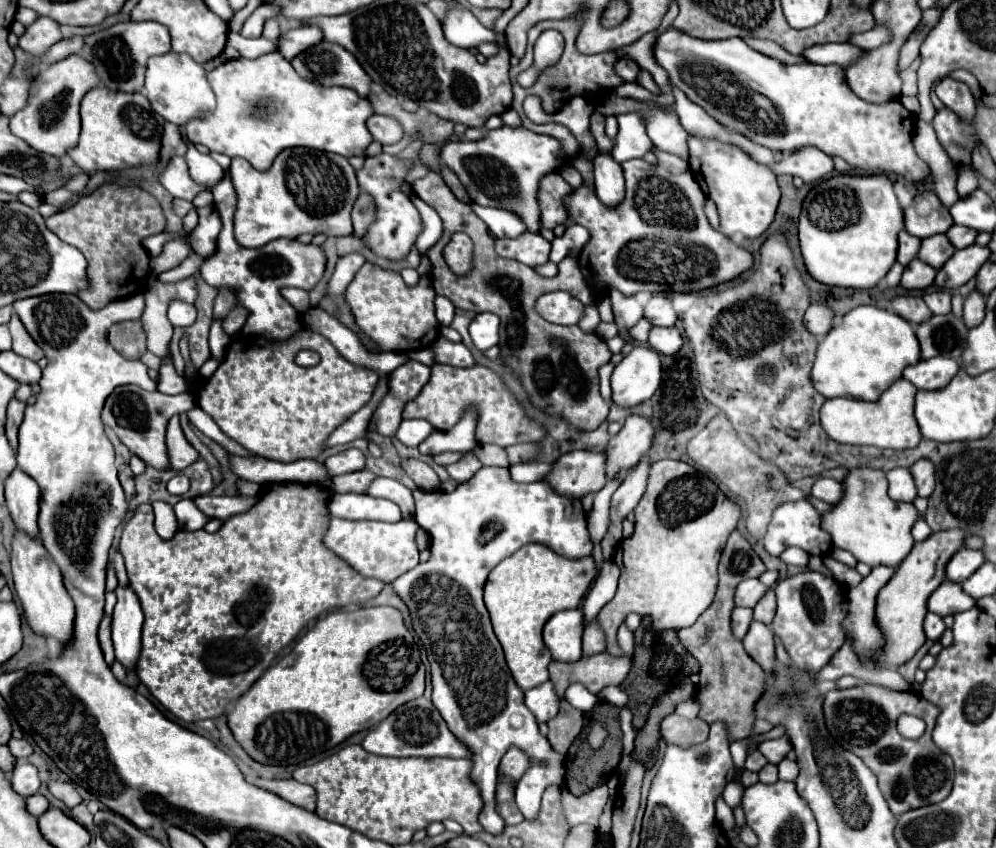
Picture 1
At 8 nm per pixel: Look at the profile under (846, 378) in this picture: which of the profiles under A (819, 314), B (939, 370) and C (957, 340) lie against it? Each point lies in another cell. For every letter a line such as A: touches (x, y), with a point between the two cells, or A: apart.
A: touches (829, 331)
B: touches (908, 366)
C: touches (918, 342)

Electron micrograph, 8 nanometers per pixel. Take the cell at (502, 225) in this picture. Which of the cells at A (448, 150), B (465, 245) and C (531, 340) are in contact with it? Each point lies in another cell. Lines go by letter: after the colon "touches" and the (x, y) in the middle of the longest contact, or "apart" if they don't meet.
A: touches (503, 207)
B: apart
C: touches (479, 217)

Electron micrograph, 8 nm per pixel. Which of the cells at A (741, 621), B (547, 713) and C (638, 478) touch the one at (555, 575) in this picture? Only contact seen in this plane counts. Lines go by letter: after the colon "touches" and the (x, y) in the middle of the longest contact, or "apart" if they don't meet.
A: apart
B: touches (536, 686)
C: apart

